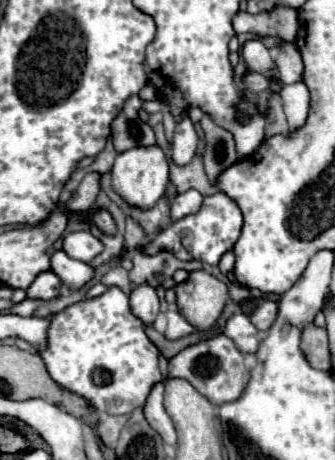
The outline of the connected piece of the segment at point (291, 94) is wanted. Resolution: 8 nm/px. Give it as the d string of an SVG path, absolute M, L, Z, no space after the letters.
M295 82L289 86L281 86L279 96L283 100L283 110L289 120L289 128L295 130L303 126L309 112L309 90L303 82Z

